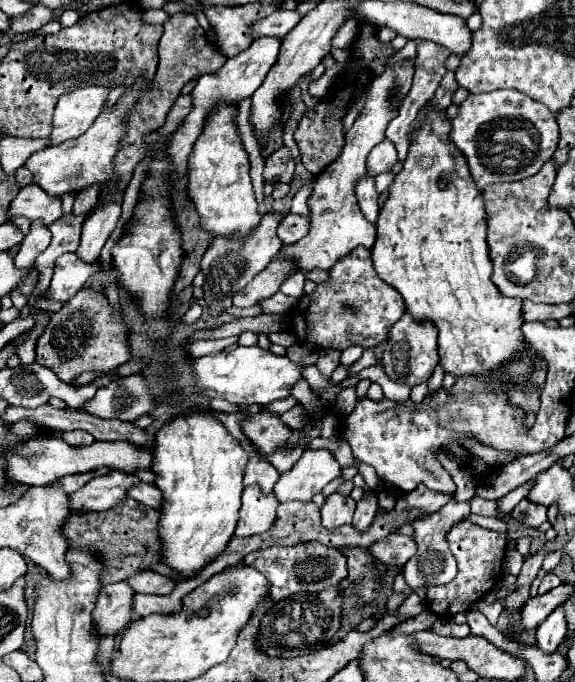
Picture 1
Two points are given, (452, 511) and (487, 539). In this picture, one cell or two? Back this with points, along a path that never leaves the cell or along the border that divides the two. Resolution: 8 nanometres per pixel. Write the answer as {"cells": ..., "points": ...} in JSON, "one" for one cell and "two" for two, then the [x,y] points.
{"cells":"two","points":[[457,524],[461,522],[462,519],[464,519]]}

